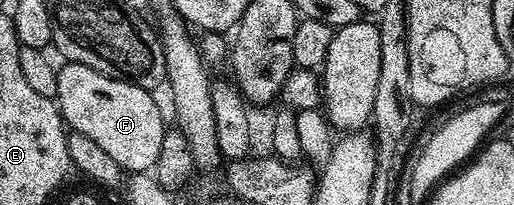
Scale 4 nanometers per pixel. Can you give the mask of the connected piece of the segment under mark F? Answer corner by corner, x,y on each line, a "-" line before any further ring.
69,61
63,62
61,65
63,67
57,68
56,102
58,111
62,114
63,124
70,131
84,133
84,137
96,141
96,145
100,145
100,149
104,149
104,153
108,153
108,157
112,157
112,161
116,161
116,165
120,165
123,172
149,172
154,169
157,159
160,157
161,142
164,141
168,130
168,124
162,120
162,111
158,108
157,101
154,100
155,96
144,90
143,87
137,87
135,83
125,83
123,79
113,79
88,65

